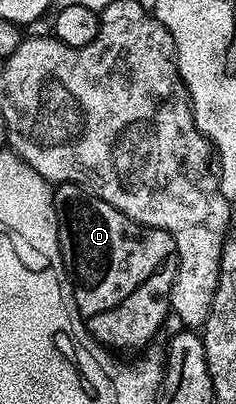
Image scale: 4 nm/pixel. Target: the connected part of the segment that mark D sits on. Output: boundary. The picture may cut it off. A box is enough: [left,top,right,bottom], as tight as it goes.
[59,196,175,311]

